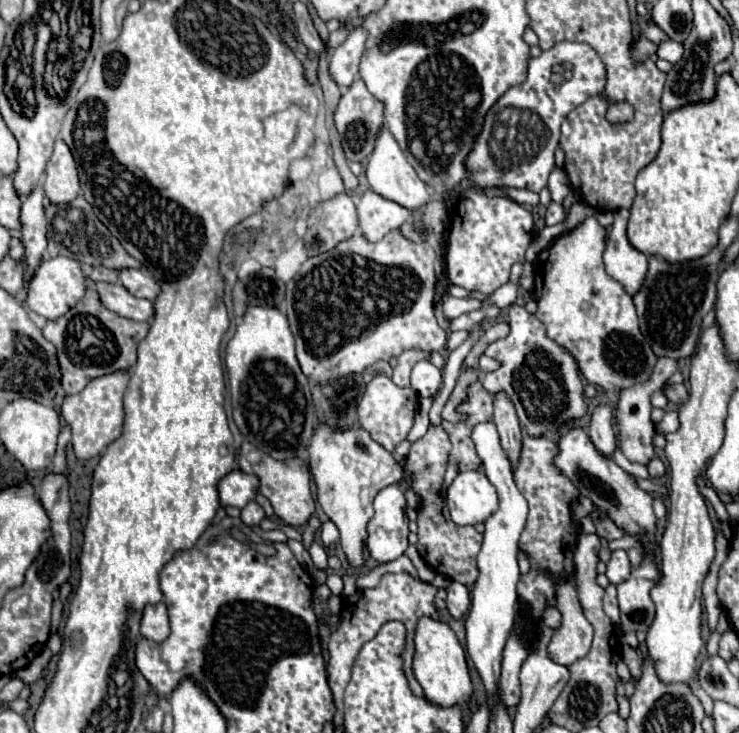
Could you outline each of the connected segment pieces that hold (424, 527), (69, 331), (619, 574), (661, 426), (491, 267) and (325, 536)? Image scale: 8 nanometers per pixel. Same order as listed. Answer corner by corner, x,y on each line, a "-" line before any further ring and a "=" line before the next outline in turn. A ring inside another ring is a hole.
430,426
428,432
412,444
410,454
406,458
404,472
414,474
412,490
422,498
422,508
418,510
418,544
416,544
416,548
420,552
422,560
434,572
438,572
450,580
456,580
464,586
472,586
478,576
476,556
480,552
482,534
478,534
472,526
460,528
460,526
452,524
450,520
444,520
444,518
448,518
448,508
444,504
446,492
442,488
442,482
444,482
448,448
450,448
448,434
440,426
=
88,286
84,300
80,300
74,308
70,308
58,320
48,322
42,334
58,350
58,364
62,372
60,384
64,392
78,394
88,384
88,380
96,376
104,376
114,370
128,370
136,364
136,348
138,348
138,342
148,334
148,322
134,322
104,308
94,286
-
84,330
88,332
86,336
90,336
88,340
86,336
82,338
-
84,342
88,342
88,346
=
614,550
608,560
608,570
606,570
608,580
612,584
620,584
630,576
630,570
632,570
632,566
630,566
628,554
624,550
=
670,408
670,412
666,412
664,418
658,422
656,430
658,430
660,434
670,434
670,432
676,432
678,426
680,426
680,422
678,422
678,412
676,412
674,408
=
468,190
462,196
460,210
464,210
462,222
452,224
448,238
446,250
448,280
466,290
492,294
496,288
508,282
512,264
524,262
524,252
532,242
534,228
532,214
512,198
506,196
488,198
476,190
=
328,520
324,526
322,526
322,544
328,548
330,544
334,544
338,540
338,532
336,532
336,526

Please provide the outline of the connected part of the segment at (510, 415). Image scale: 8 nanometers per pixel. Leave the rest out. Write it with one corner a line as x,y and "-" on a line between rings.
504,392
496,394
494,400
494,424
500,434
500,444
512,464
512,470
516,468
520,460
520,448
522,448
522,430
516,418
516,410
512,408
512,402

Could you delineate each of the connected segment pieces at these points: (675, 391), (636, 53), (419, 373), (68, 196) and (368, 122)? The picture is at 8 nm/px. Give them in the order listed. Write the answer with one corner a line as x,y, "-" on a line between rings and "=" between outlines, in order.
672,384
672,386
668,386
666,388
666,396
668,396
668,400
672,404
684,404
690,398
690,394
688,394
688,390
686,390
684,384
=
644,38
636,40
634,46
632,46
632,58
634,58
634,62
644,62
644,60
648,60
654,52
656,52
656,44
650,42
650,40
644,40
=
422,360
412,370
412,388
418,392
418,396
434,396
442,386
442,372
430,364
428,360
=
56,140
54,154
46,166
44,192
54,204
68,204
80,192
76,162
64,140
=
356,80
352,84
352,88
348,88
342,94
342,100
340,100
340,104
336,108
336,114
334,114
334,122
336,122
336,128
338,128
338,134
340,134
342,148
344,148
346,158
352,160
352,162
366,162
368,156
372,154
374,140
376,140
376,132
378,132
380,124
384,122
382,104
380,104
380,100
376,100
364,88
364,82
362,80

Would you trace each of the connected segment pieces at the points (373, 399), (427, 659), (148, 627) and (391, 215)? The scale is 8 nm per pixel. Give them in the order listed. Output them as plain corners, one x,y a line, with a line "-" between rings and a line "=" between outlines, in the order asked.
376,374
368,386
366,392
358,404
358,422
364,430
370,432
370,436
382,444
388,452
392,452
408,434
408,430
414,424
414,412
418,406
418,396
412,392
412,388
400,388
396,386
388,376
=
422,616
416,626
414,636
416,652
414,652
414,676
424,688
424,696
438,704
438,706
454,706
472,696
472,684
470,674
466,666
464,650
452,632
452,628
432,616
=
154,604
144,608
142,624
140,624
140,636
152,640
152,642
164,642
170,634
170,622
168,622
168,612
166,604
=
366,190
360,196
356,208
358,208
360,230
372,242
380,240
380,236
384,236
386,232
400,228
404,222
414,220
418,216
416,210
410,210
392,200
386,200
374,190

